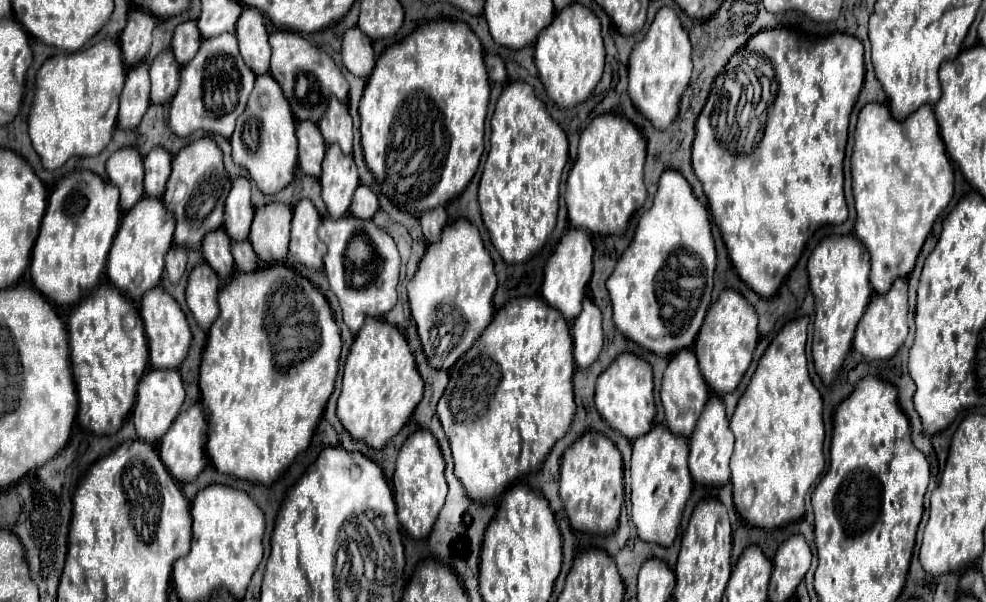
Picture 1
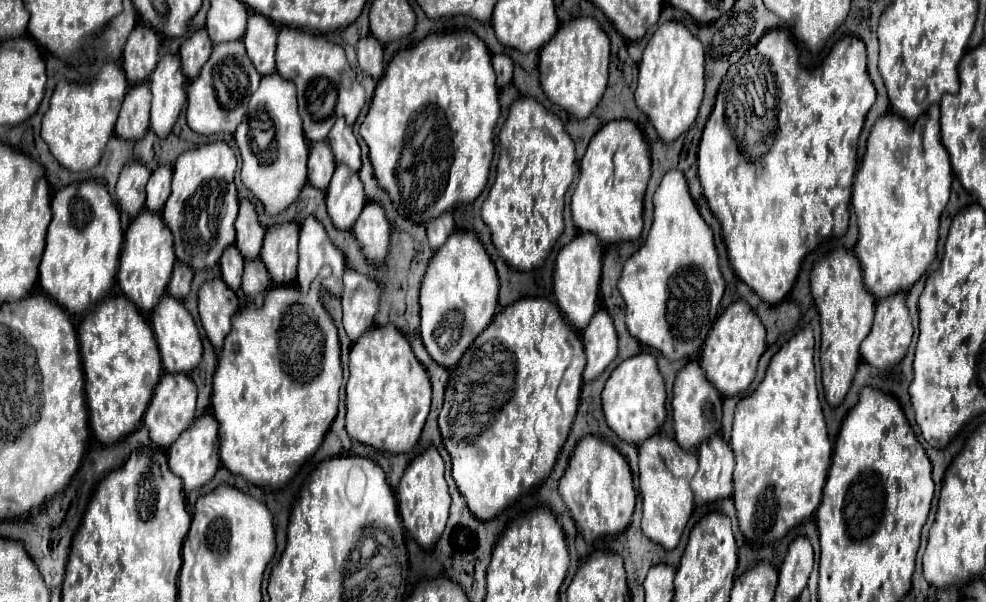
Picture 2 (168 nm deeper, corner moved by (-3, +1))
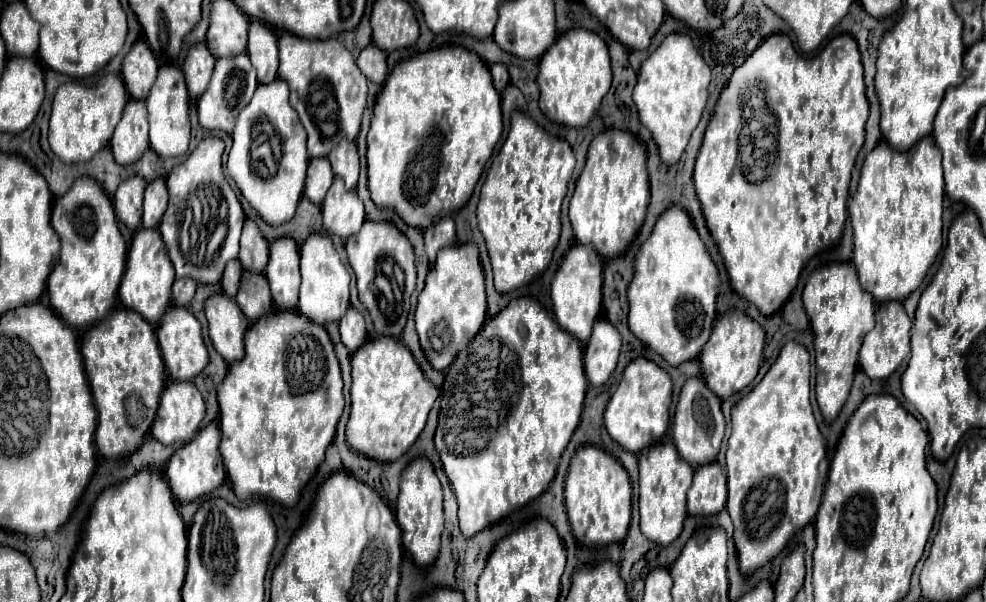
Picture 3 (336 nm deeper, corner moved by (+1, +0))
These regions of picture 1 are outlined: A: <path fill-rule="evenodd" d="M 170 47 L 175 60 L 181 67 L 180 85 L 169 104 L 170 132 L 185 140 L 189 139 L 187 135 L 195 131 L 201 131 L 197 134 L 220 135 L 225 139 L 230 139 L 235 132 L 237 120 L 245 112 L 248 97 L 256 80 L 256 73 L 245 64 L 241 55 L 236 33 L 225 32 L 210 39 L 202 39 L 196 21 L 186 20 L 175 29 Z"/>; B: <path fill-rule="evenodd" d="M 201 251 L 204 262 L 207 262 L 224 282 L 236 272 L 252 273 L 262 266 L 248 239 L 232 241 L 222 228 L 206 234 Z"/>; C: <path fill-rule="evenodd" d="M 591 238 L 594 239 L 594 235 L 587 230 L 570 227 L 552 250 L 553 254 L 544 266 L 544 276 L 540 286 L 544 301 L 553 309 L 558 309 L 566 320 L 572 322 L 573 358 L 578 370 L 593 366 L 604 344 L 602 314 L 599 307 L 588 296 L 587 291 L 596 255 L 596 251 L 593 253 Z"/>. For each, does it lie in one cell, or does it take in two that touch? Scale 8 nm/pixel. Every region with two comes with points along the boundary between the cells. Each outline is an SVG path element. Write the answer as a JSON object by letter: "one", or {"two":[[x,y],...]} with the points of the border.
{"A":{"two":[[202,39],[194,56],[181,68]]},"B":{"two":[[232,241],[230,251],[236,271]]},"C":{"two":[[588,296],[581,303],[580,312],[571,321]]}}

